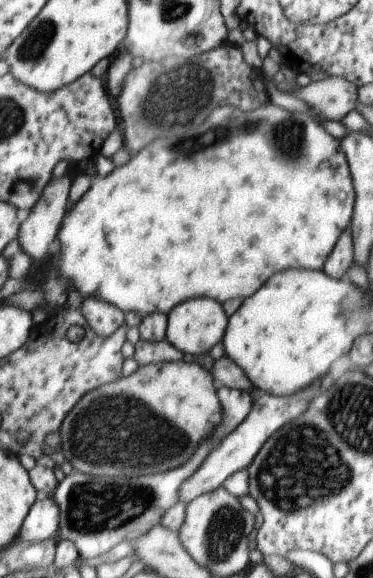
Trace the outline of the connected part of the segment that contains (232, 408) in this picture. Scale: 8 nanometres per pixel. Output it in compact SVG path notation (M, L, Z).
M221 385L216 392L219 394L220 408L223 409L224 416L220 424L210 432L210 438L200 442L194 454L184 464L172 470L166 470L162 474L157 472L150 476L136 476L130 480L96 476L76 470L66 475L52 494L60 506L58 538L74 542L81 558L96 558L96 556L102 556L104 552L110 552L119 542L135 540L158 525L166 509L178 502L180 484L196 472L196 468L206 458L209 450L216 443L220 443L222 438L231 434L232 430L250 414L251 407L254 406L249 391Z

